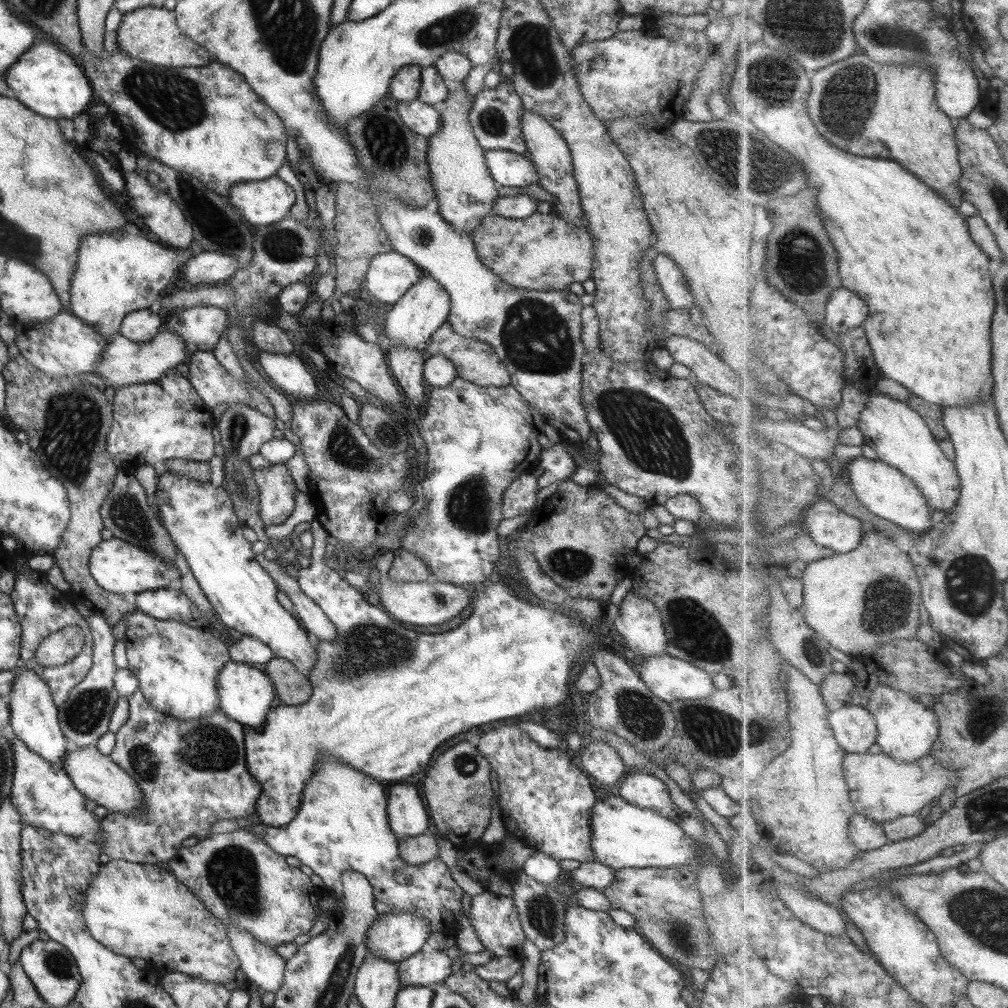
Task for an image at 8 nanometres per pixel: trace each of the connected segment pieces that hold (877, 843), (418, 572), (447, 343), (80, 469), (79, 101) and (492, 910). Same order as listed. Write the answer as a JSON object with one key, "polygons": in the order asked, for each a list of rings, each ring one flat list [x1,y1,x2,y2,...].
{"polygons":[[[857,813,851,823,852,840,864,852,882,848,892,841,884,825,868,816]],[[406,549,393,550,394,559,389,569,389,577,396,582,424,582,431,579,428,564,418,555]],[[446,322,435,334,430,337,430,345,424,350,426,356,434,356,434,354,442,354,446,356,450,362,456,367,457,376,478,384,480,386,508,386,511,384,511,376,504,363,500,361,500,357,493,351,493,348,479,340,466,338,458,335]],[[22,355,12,357,5,364,1,373,5,380,5,419,15,431,24,430,26,432,28,445,36,452,43,466,57,479,60,479,60,482,66,487,66,494,70,501,71,517,68,527,60,537,60,543,54,549,52,556,63,571,64,578,72,586,73,596,88,603,93,611,100,612,114,626,123,618,124,613,134,611,136,607,126,601,123,595,105,591,92,578,88,568,92,549,103,541,104,523,100,516,100,504,106,500,106,496,114,484,114,476,120,471,106,450,106,436,112,426,112,403,108,401,104,391,90,382,84,382,80,378,80,374,68,374,60,377,46,375,26,362]],[[42,42,24,52,4,74,4,81,25,107,48,118,73,119,97,101,89,78,76,58,52,42]],[[484,890,481,894,472,897,470,902,470,920,472,920,471,925,474,927,481,944,494,957,521,957,526,935,524,935,518,909,513,903,512,897,496,895,490,890]]]}

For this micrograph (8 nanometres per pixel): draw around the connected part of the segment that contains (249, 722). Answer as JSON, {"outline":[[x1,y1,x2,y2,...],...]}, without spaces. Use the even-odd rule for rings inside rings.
{"outline":[[228,661,219,671,216,680,219,711,245,727,257,727,266,723,268,712,274,702,272,680,262,667]]}

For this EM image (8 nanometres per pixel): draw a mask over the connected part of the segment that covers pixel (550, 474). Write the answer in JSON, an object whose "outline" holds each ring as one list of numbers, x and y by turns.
{"outline":[[561,440,559,444,549,449,542,449,539,456,539,467,544,469,544,473,538,477,539,488,546,488,552,483,558,483,571,478,576,470,576,462,567,451,566,440]]}

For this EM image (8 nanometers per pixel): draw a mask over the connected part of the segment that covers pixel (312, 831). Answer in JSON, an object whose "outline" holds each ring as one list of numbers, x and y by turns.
{"outline":[[322,755,320,763,318,763,318,769,316,769,316,771,312,773,312,777,308,779,308,785,304,785,304,798,301,801,299,812,292,822,290,822,290,824,287,824,284,827,268,827,265,824,256,822,242,827,250,829,254,838,262,837,264,842,268,844,268,847,272,848,272,850,276,851,278,854,281,854,283,857,296,856,296,858,301,861,301,864,309,866,313,870,314,874,317,874,320,876,320,878,322,878,323,888,326,888,326,892,330,893,335,898,340,897,343,889,343,884,341,882,342,873,344,871,356,871,368,878,370,883,372,883,372,888,374,888,375,894,374,899,376,899,376,904,374,907,376,907,376,910,380,916,404,912,416,913,416,915,420,915,420,917,428,919,428,923,430,923,430,931,433,933,443,932,449,937,455,937,457,932,461,929,461,924,458,921,460,918,460,908,462,904,460,899,462,898,463,890,452,878,448,866,440,858,430,860,426,862,426,864,421,864,418,866,409,865,406,863,406,861,402,860,402,857,399,854,397,836,394,834,394,832,392,832,392,829,389,825,389,819,387,816,387,797,386,792,384,791,384,784,364,774,364,772,352,768,352,765,342,763,342,760,338,761,334,755]]}

